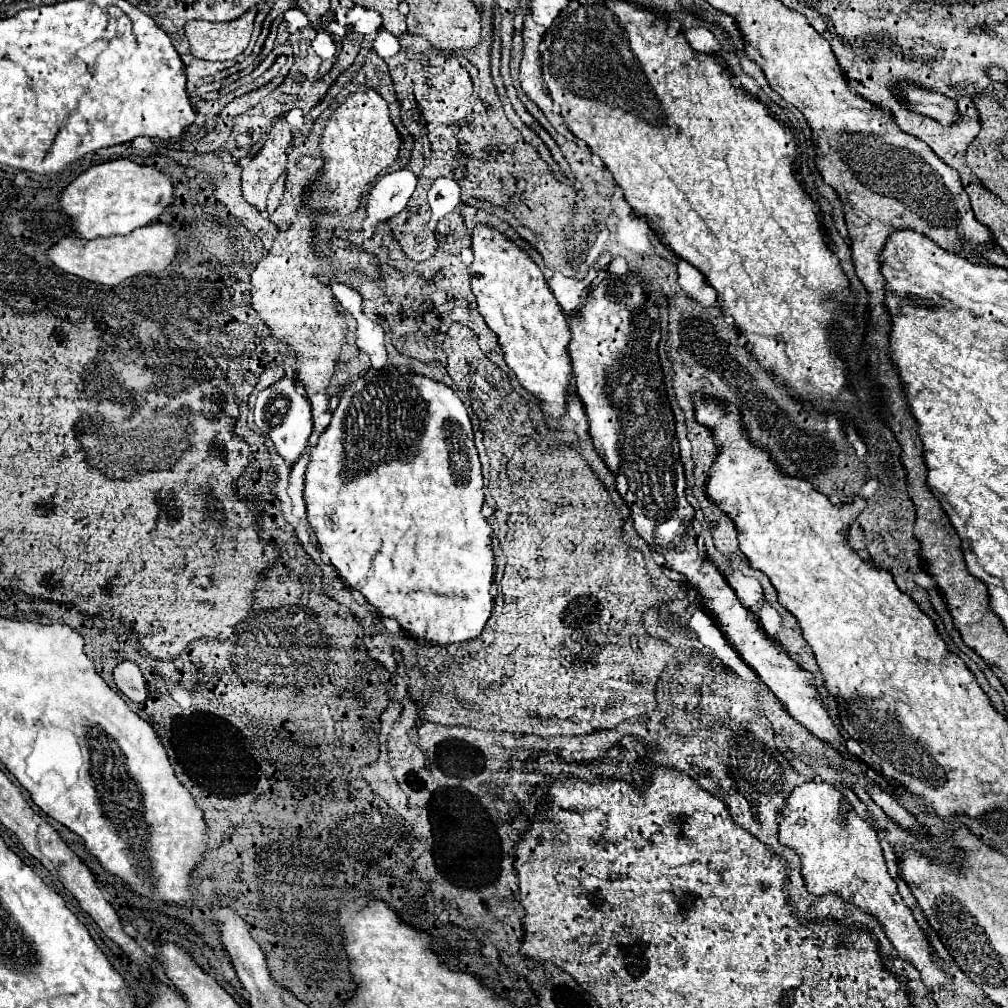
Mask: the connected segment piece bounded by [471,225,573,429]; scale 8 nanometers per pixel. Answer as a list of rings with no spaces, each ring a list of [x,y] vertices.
[[[487,225],[473,229],[473,255],[471,291],[477,297],[479,313],[497,335],[507,367],[517,375],[521,387],[537,397],[545,425],[549,429],[561,429],[567,397],[573,389],[573,367],[567,351],[571,331],[555,295],[533,259]]]

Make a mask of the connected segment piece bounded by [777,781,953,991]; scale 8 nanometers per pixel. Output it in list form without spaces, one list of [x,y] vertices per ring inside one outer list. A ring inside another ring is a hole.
[[[803,783],[791,791],[781,809],[779,823],[779,843],[793,849],[801,859],[801,877],[811,895],[823,897],[825,893],[835,893],[847,903],[853,903],[863,913],[869,913],[879,921],[887,939],[897,949],[903,961],[915,965],[921,973],[925,987],[941,987],[953,991],[953,983],[943,967],[931,957],[931,947],[927,935],[921,931],[917,919],[913,917],[911,907],[907,907],[897,891],[897,881],[889,875],[887,863],[883,859],[881,845],[877,841],[871,825],[861,819],[855,811],[847,817],[847,825],[837,823],[841,791],[829,783]]]

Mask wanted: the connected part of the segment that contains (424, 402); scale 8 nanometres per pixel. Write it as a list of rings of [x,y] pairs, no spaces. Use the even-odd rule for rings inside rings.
[[[367,371],[363,379],[351,383],[345,387],[345,391],[341,393],[341,399],[339,399],[339,405],[337,409],[333,411],[333,419],[331,419],[331,425],[327,427],[327,431],[319,437],[317,445],[311,447],[311,463],[307,467],[307,473],[305,473],[305,503],[307,503],[307,521],[311,521],[311,527],[315,529],[315,537],[317,537],[317,543],[319,543],[319,549],[329,555],[329,561],[331,565],[339,571],[339,575],[343,577],[343,581],[347,583],[347,587],[359,591],[383,617],[389,617],[389,619],[395,619],[401,629],[405,629],[411,637],[415,639],[425,639],[429,643],[437,643],[437,645],[453,645],[453,643],[463,643],[463,641],[471,641],[475,637],[481,635],[487,619],[491,617],[491,611],[493,611],[493,597],[489,593],[491,589],[491,581],[493,581],[493,573],[495,573],[495,553],[493,553],[493,539],[491,539],[491,525],[487,523],[487,519],[483,517],[483,475],[481,475],[481,463],[479,463],[479,455],[477,455],[477,449],[473,445],[473,429],[471,429],[471,421],[467,417],[467,409],[465,405],[461,403],[461,399],[453,393],[453,389],[449,389],[447,385],[443,383],[437,383],[433,379],[425,379],[421,375],[399,375],[399,373],[389,373],[389,371]]]

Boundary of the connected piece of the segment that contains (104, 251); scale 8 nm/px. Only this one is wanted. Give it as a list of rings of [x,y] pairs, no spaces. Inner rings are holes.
[[[151,223],[147,227],[135,229],[125,237],[95,237],[91,241],[77,237],[61,237],[51,249],[49,259],[63,269],[65,273],[77,275],[81,279],[99,283],[99,285],[119,285],[121,281],[141,275],[141,273],[159,273],[163,271],[177,255],[177,235],[175,229],[167,223]]]

